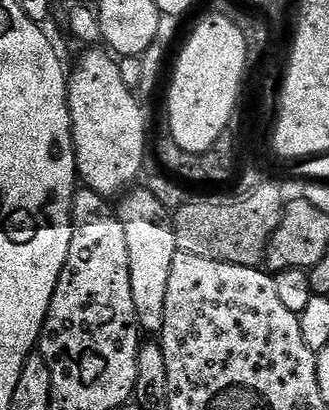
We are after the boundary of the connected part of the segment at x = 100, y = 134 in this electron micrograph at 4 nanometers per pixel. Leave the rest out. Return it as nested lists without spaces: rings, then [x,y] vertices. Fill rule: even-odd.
[[[90,47],[68,73],[70,122],[81,184],[107,199],[125,194],[143,176],[146,154],[146,113],[135,90],[124,83],[118,61],[105,48]]]

